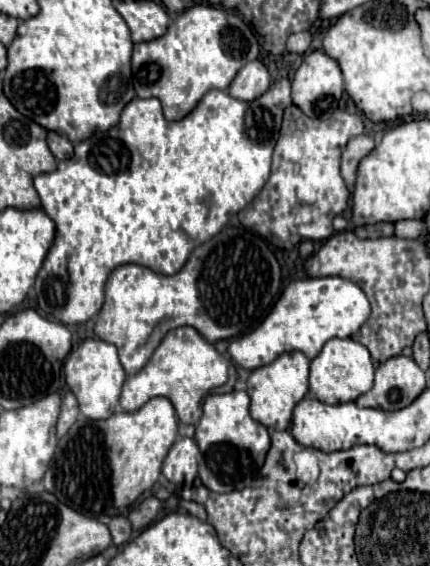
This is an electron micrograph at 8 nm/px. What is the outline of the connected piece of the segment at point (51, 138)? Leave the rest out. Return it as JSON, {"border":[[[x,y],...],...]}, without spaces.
{"border":[[[49,131],[49,135],[47,135],[47,145],[49,145],[51,153],[55,155],[55,159],[59,159],[59,161],[73,157],[73,143],[71,143],[67,137],[59,135],[59,133]]]}

